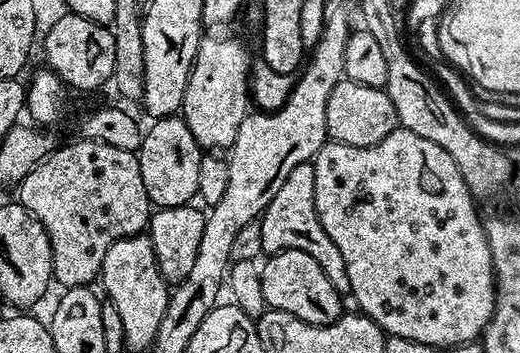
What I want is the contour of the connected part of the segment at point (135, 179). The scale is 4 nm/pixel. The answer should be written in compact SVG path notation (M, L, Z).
M80 139L81 141L73 141L70 145L65 145L62 147L54 148L53 152L45 158L41 164L37 165L29 174L26 175L24 179L22 179L19 183L19 190L21 189L21 197L19 197L19 203L23 206L28 213L31 215L35 215L35 219L39 219L39 223L43 223L43 227L47 231L47 235L49 236L49 242L51 243L51 251L53 252L53 276L59 282L62 281L62 286L65 287L85 287L90 283L89 281L96 282L98 280L99 274L101 272L101 264L103 263L103 255L107 255L107 247L111 247L111 243L115 243L119 239L123 239L124 237L135 237L146 232L147 226L149 224L149 218L151 216L151 202L149 196L147 195L147 191L143 187L143 177L140 175L140 163L138 161L138 154L132 153L131 151L123 151L119 147L115 147L114 145L108 145L105 141L99 141L96 139Z

